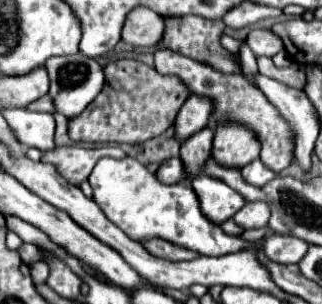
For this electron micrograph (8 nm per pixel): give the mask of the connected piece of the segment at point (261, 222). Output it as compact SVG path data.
M261 201L255 203L245 203L243 209L239 209L233 215L233 221L243 227L243 229L259 229L265 227L269 221L269 207Z

